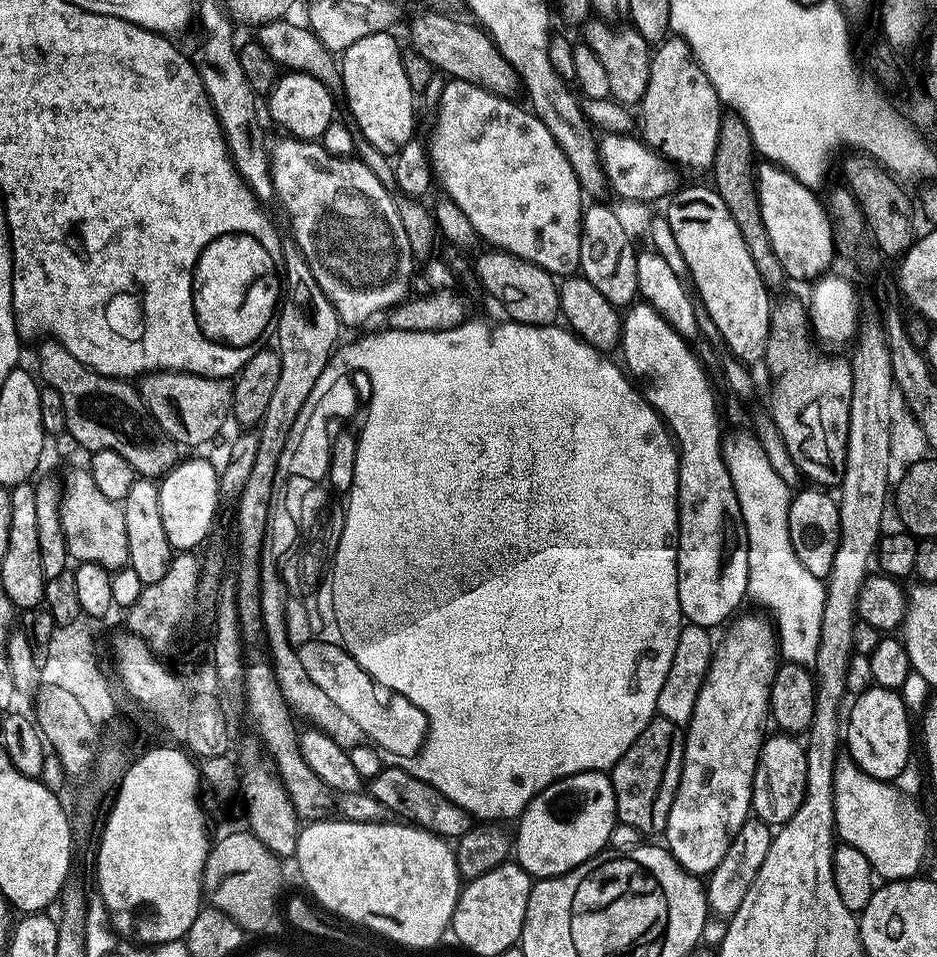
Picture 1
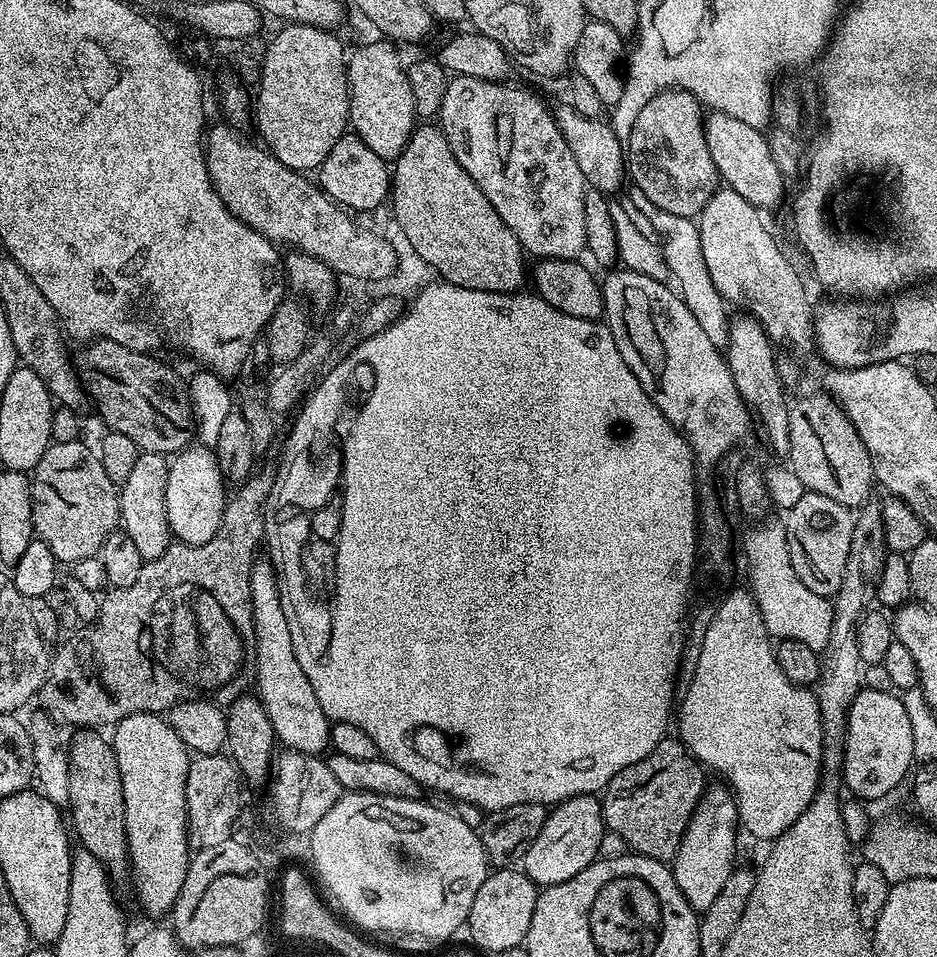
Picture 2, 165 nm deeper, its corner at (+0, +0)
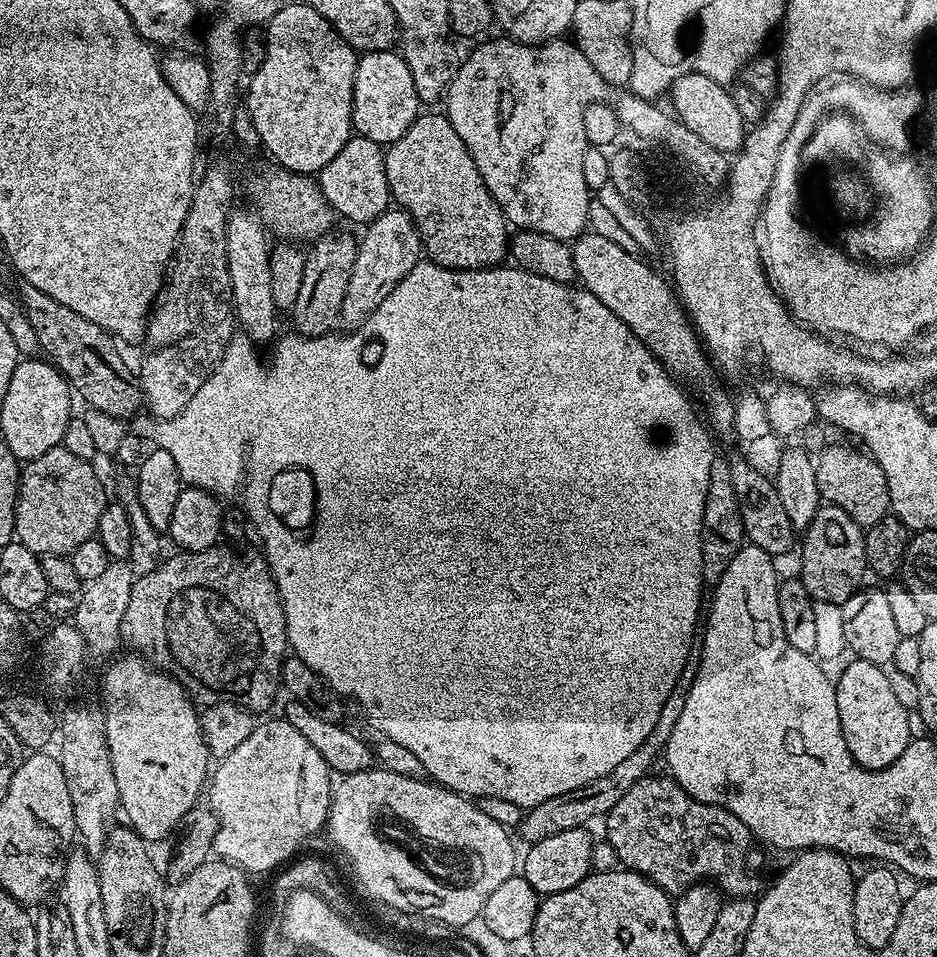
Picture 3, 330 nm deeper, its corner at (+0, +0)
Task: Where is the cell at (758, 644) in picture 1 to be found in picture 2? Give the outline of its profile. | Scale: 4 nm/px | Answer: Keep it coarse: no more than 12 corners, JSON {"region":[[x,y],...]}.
{"region":[[705,787],[670,861],[697,914],[736,856],[736,801]]}

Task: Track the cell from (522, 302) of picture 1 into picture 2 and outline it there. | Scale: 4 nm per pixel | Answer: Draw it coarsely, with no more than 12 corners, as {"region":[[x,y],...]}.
{"region":[[424,122],[390,168],[400,233],[441,281],[518,292],[526,253]]}

